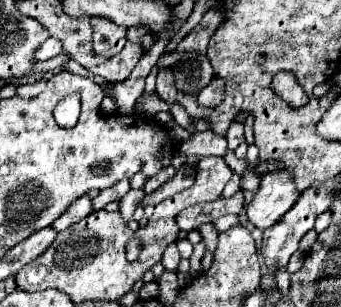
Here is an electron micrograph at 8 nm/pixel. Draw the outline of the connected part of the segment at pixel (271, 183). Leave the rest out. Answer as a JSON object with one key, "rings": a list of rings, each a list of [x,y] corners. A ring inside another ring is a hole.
{"rings":[[[288,173],[264,175],[254,199],[246,205],[248,221],[266,231],[274,225],[298,199],[298,191]]]}

